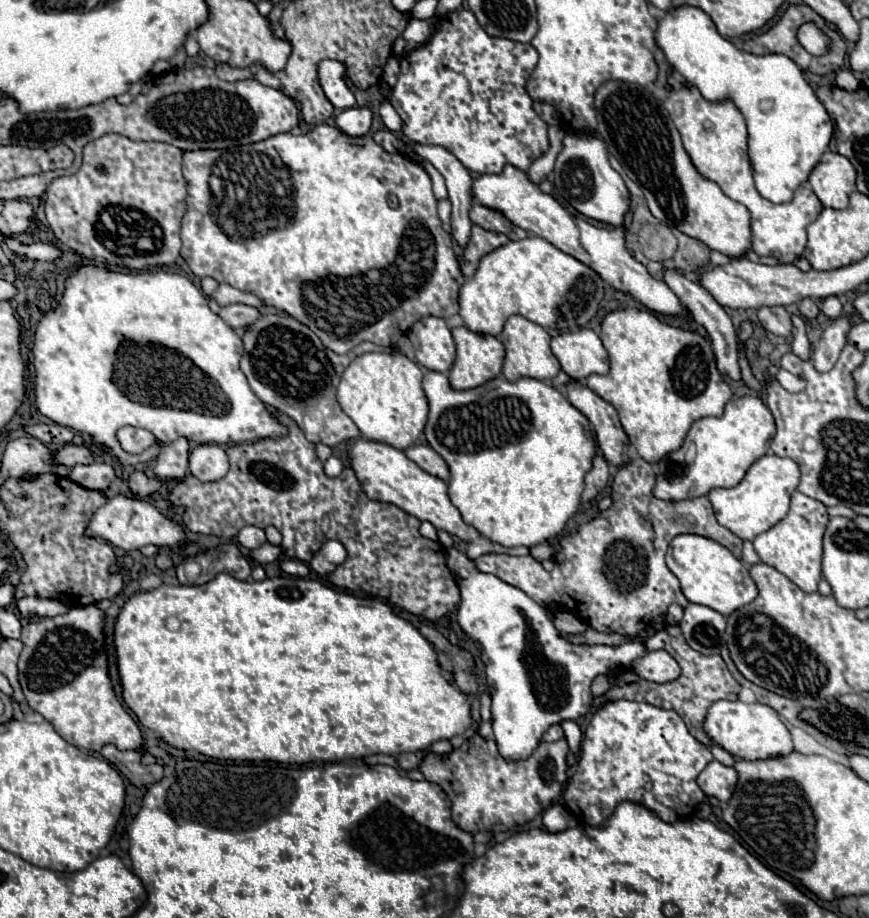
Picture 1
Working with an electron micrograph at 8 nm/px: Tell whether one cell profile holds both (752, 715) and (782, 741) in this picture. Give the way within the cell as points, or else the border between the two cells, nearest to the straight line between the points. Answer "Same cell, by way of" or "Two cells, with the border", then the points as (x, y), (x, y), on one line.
Same cell, by way of (767, 726)

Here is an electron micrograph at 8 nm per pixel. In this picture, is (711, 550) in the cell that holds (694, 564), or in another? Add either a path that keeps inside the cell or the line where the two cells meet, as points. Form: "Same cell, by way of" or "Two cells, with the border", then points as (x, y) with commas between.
Same cell, by way of (701, 558)

